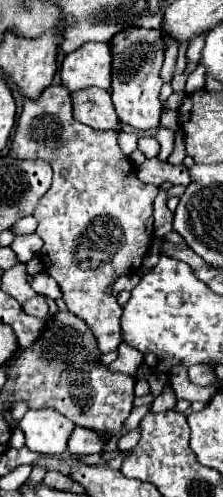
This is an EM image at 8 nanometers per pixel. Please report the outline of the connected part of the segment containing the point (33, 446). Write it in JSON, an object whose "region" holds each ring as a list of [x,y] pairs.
{"region":[[[40,408],[28,410],[20,420],[20,428],[26,434],[26,446],[30,450],[60,456],[66,452],[74,424],[54,408]]]}

